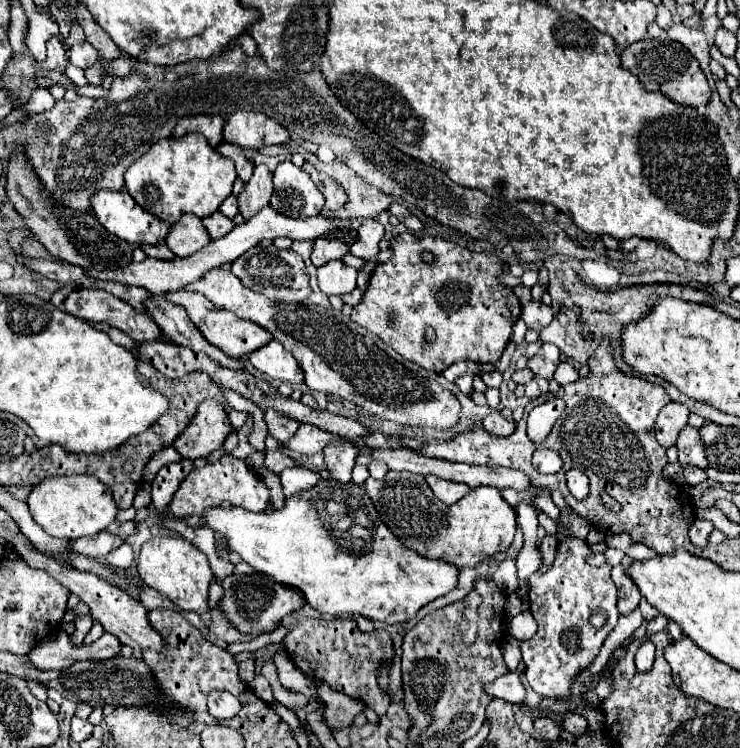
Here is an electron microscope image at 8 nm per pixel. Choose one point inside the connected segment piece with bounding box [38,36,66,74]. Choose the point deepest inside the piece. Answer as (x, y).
(56, 60)

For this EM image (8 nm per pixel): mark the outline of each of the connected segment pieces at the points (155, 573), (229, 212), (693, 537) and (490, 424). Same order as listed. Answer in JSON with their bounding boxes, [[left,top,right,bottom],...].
[[138,536,212,622],[220,194,238,218],[690,520,712,546],[484,412,516,438]]

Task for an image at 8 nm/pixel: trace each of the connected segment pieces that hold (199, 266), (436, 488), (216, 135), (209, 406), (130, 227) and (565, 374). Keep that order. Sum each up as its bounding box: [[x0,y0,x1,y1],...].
[[86,206,348,296],[426,476,470,504],[178,116,224,146],[172,400,230,460],[92,190,170,244],[554,362,578,384]]

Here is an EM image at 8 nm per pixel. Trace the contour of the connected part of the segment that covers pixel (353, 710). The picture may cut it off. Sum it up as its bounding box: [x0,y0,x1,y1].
[316,682,366,728]

